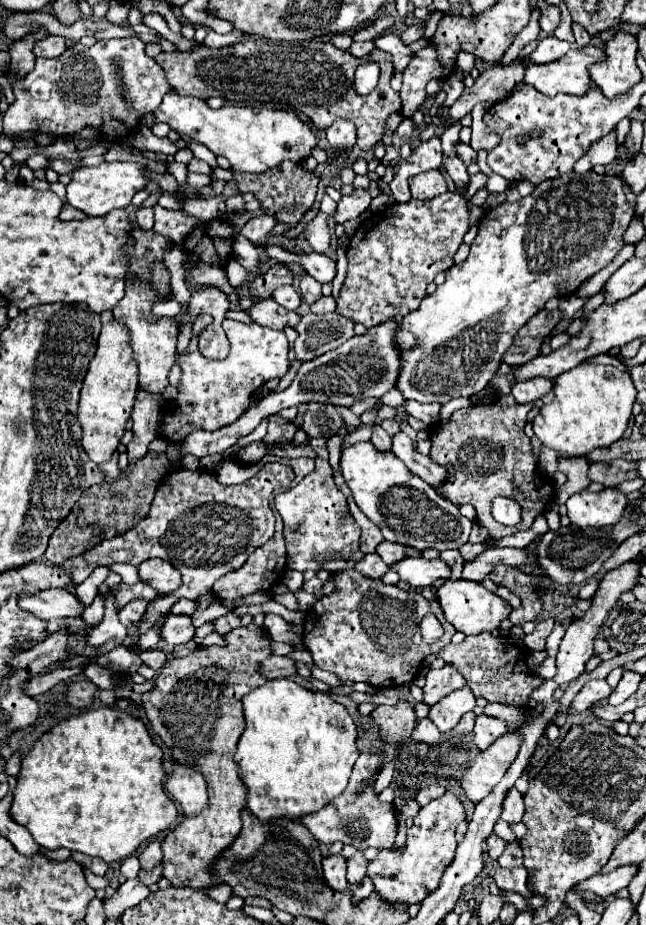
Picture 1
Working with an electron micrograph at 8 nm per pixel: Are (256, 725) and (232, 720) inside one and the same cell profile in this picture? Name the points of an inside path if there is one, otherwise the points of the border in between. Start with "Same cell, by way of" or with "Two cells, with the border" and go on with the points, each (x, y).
Two cells, with the border (234, 761), (239, 738), (246, 726), (241, 700), (251, 690), (262, 686)

